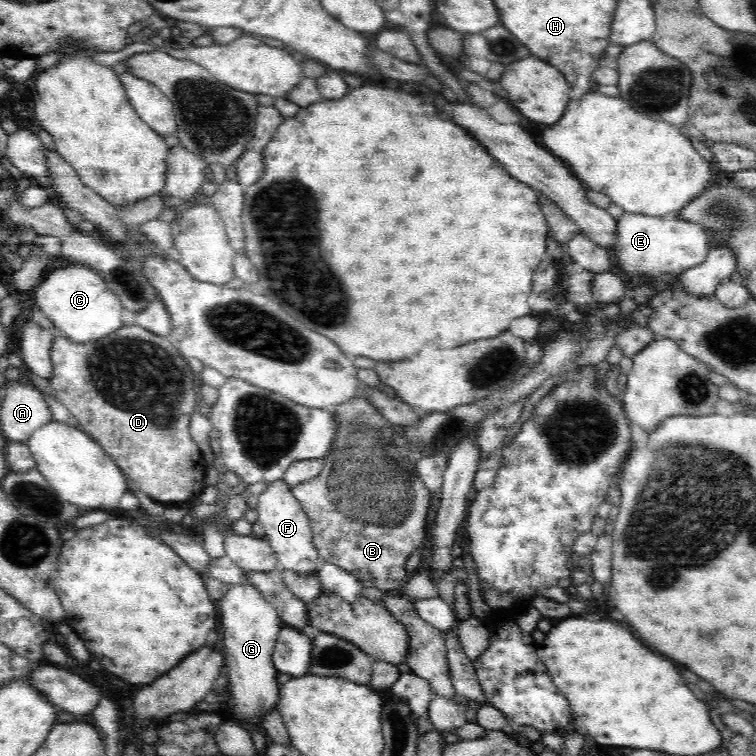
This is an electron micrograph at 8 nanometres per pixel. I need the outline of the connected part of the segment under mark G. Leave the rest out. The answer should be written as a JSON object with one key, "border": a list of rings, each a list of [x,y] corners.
{"border":[[[250,583],[229,585],[219,605],[224,626],[224,652],[229,663],[226,678],[231,693],[231,699],[223,708],[228,708],[228,716],[260,726],[260,720],[270,709],[276,709],[280,700],[280,683],[276,680],[279,672],[273,665],[272,653],[284,624],[276,609]]]}

